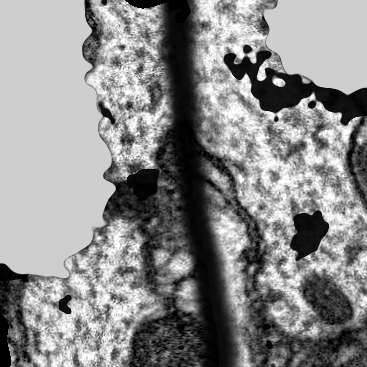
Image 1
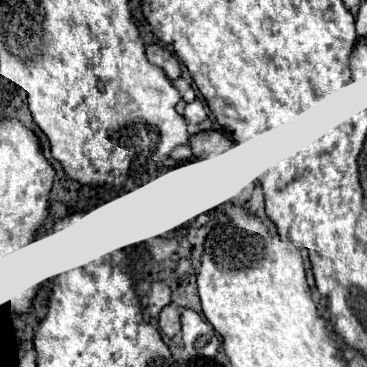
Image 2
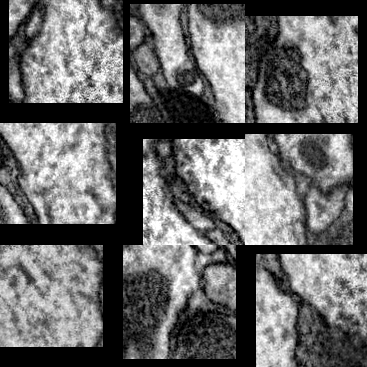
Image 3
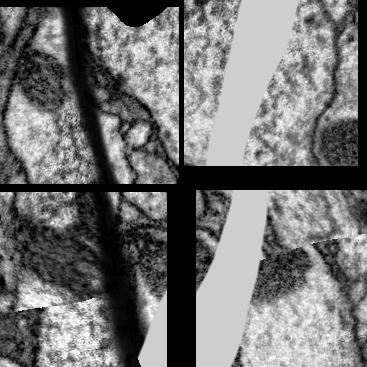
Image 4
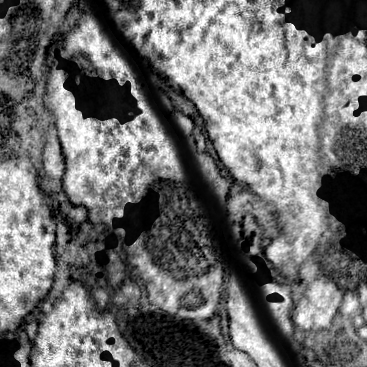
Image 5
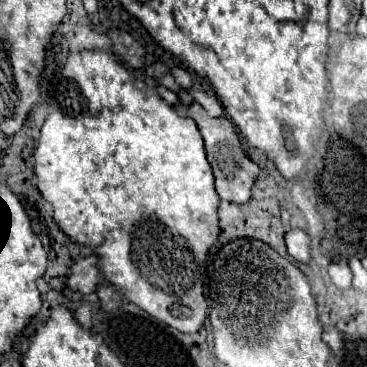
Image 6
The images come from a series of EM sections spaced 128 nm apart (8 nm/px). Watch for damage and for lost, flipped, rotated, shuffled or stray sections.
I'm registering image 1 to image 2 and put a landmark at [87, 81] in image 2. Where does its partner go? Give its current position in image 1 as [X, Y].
[139, 101]

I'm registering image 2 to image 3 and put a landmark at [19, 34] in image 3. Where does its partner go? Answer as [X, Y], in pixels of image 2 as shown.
[35, 327]

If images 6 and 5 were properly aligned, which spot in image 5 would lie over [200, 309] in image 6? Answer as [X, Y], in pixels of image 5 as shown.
[223, 294]

